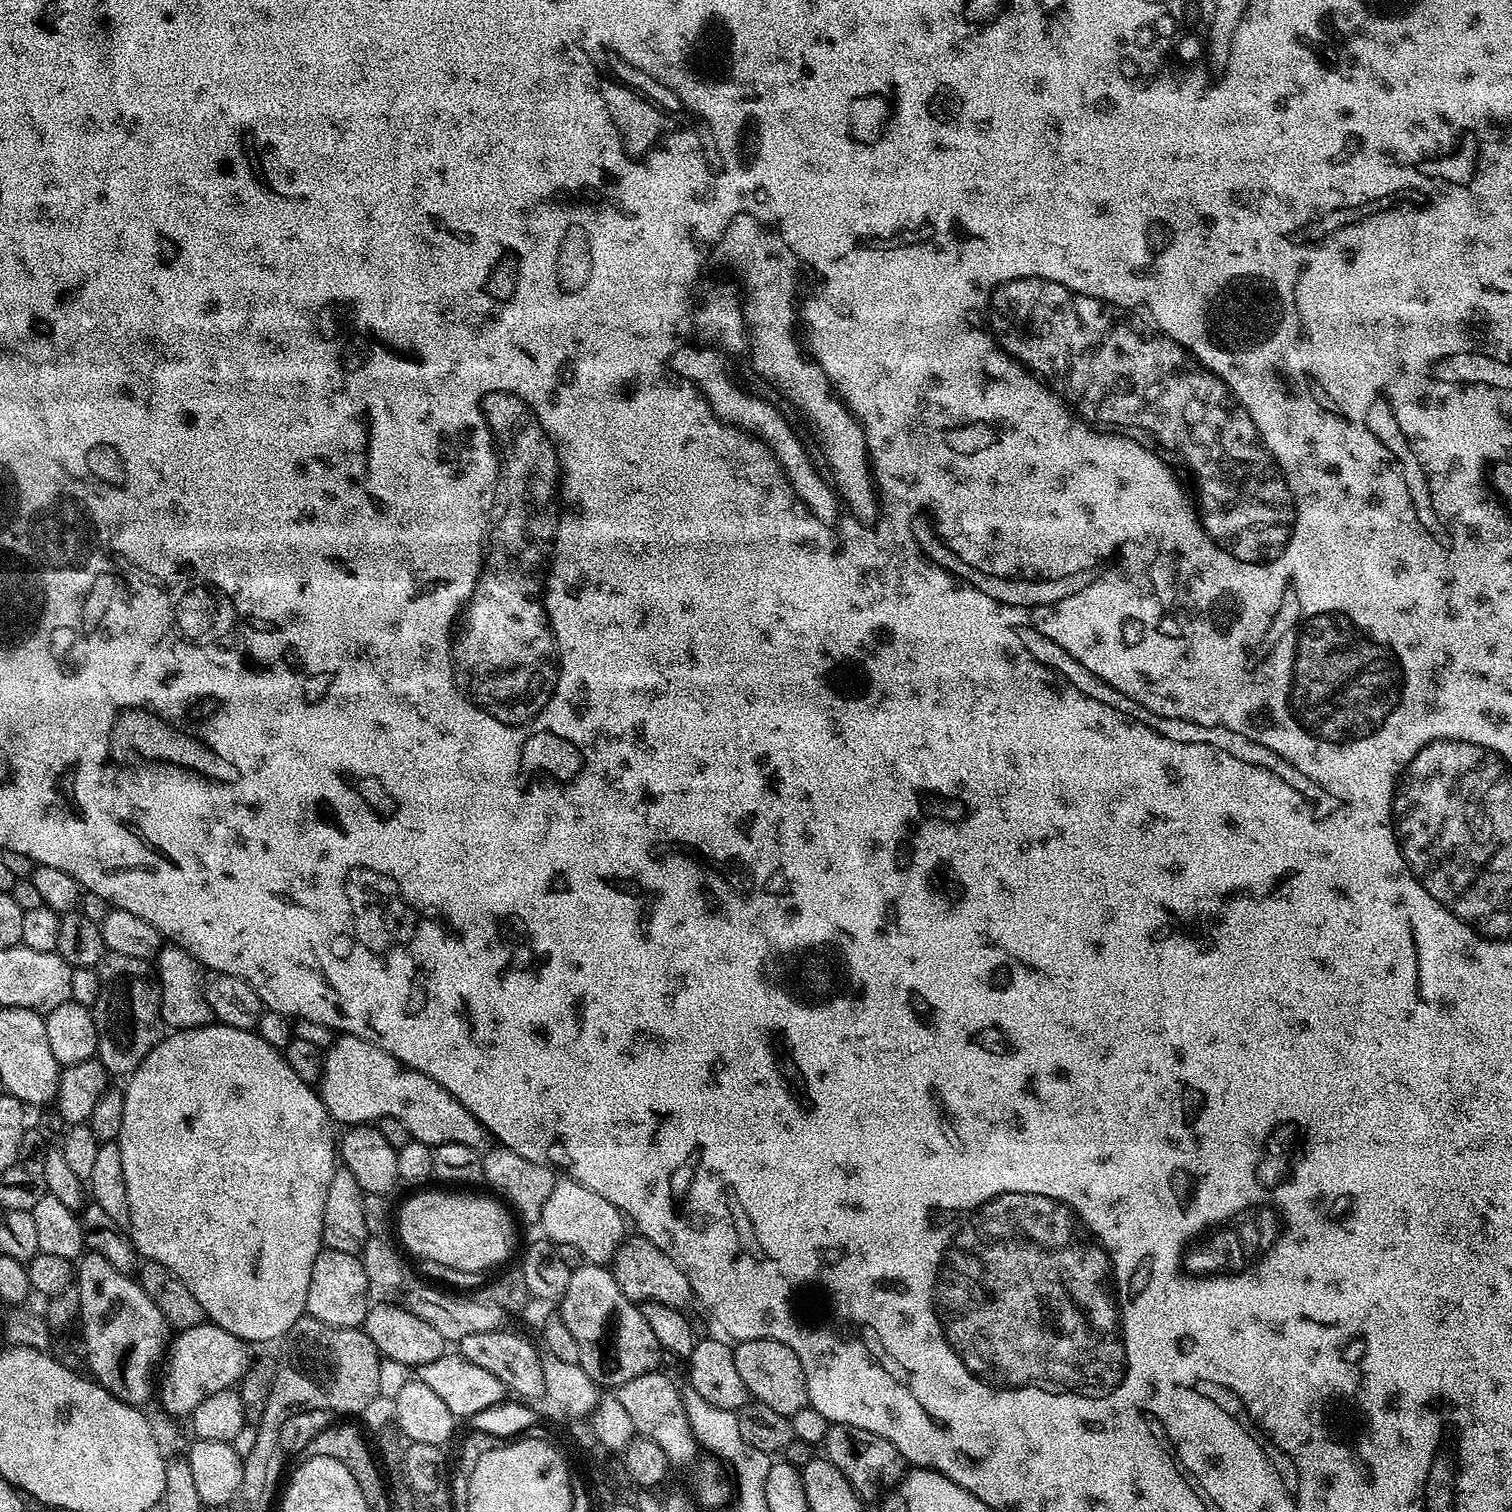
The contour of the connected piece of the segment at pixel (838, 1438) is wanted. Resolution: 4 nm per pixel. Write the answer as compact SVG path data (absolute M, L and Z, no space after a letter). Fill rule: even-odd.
M829 1423L822 1451L830 1463L838 1466L838 1470L842 1470L842 1474L846 1476L846 1482L854 1486L854 1490L864 1502L883 1501L893 1488L900 1485L900 1481L906 1475L904 1455L886 1438L878 1434L870 1434L870 1430L862 1430L858 1426Z

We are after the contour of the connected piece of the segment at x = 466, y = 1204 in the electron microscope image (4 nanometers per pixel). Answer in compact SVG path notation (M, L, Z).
M420 1190L401 1208L398 1208L398 1228L400 1224L399 1243L409 1248L421 1261L433 1260L447 1268L458 1270L462 1274L468 1272L484 1272L495 1264L500 1264L512 1252L516 1244L516 1228L512 1225L514 1216L499 1199L487 1200L484 1196L459 1196L456 1190L440 1190L433 1196L427 1196Z

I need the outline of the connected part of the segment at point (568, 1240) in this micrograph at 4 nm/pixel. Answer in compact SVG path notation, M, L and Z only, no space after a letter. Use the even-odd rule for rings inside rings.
M571 1178L557 1179L554 1190L550 1190L550 1198L546 1198L546 1206L542 1208L539 1227L544 1228L543 1235L553 1244L574 1246L584 1255L590 1264L607 1265L616 1259L616 1252L626 1239L626 1217L619 1212L602 1194L594 1194L586 1186Z

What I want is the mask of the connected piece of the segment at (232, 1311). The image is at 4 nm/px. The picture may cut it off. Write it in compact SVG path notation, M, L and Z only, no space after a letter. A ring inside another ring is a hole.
M219 1022L207 1024L204 1028L181 1028L165 1035L163 1040L146 1054L146 1058L136 1067L136 1071L127 1077L126 1087L124 1088L124 1109L122 1110L122 1130L118 1137L118 1143L122 1150L122 1174L126 1174L126 1198L130 1198L130 1239L135 1246L137 1253L144 1260L153 1260L162 1266L166 1266L182 1282L186 1282L186 1290L198 1298L202 1306L205 1317L211 1323L217 1324L222 1330L234 1334L238 1339L245 1342L252 1340L276 1340L287 1337L289 1330L298 1322L298 1318L306 1312L306 1290L310 1286L310 1270L314 1270L316 1256L322 1251L322 1237L324 1235L324 1207L326 1206L326 1190L330 1190L330 1178L336 1173L338 1167L338 1144L335 1139L331 1140L333 1121L328 1112L324 1109L324 1104L320 1100L319 1091L313 1085L302 1082L294 1070L284 1061L284 1054L281 1049L270 1046L261 1036L256 1035L255 1031L246 1028L235 1028L226 1026Z

